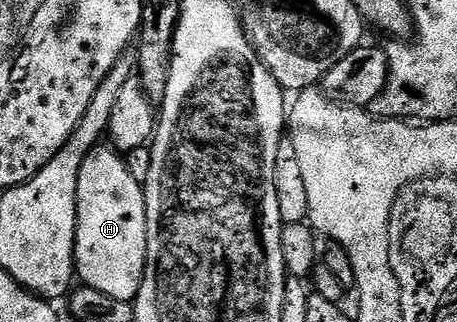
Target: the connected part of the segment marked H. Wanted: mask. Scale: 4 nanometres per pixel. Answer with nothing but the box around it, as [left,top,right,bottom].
[76,145,147,301]

